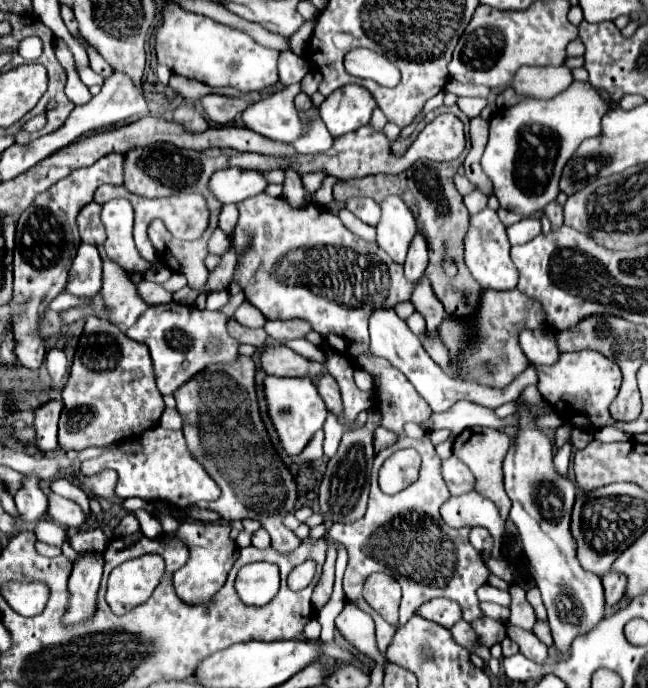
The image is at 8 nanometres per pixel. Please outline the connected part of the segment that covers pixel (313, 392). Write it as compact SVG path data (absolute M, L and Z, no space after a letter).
M265 376L263 380L263 392L265 392L265 400L267 400L267 414L273 422L275 432L279 434L279 442L283 446L283 450L287 454L299 454L309 440L313 438L313 434L323 428L325 416L327 416L327 408L325 402L319 398L319 392L313 384L313 380L309 380L309 376L305 378L275 378L275 376Z

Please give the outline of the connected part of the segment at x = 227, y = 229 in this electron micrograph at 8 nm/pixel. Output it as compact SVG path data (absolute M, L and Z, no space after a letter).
M229 204L229 206L223 206L221 208L221 214L219 214L219 228L229 236L233 238L233 226L237 222L237 212L235 212L235 204Z

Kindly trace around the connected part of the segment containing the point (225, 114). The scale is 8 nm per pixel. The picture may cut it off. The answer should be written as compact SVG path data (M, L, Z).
M209 94L201 106L207 114L211 114L211 122L215 124L229 124L237 118L237 114L243 112L243 108L247 108L247 104L251 104L253 98L251 94L245 98L229 98L229 96L219 96L219 94Z

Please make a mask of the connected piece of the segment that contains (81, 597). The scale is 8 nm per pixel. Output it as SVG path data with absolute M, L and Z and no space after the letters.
M85 552L75 562L69 576L69 606L61 624L71 626L89 620L97 610L97 590L103 574L103 558L99 552Z

